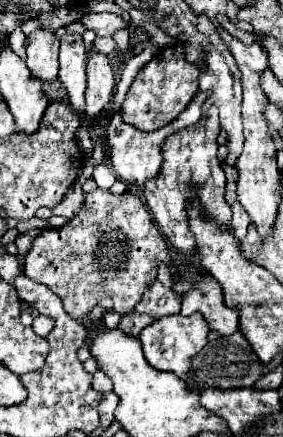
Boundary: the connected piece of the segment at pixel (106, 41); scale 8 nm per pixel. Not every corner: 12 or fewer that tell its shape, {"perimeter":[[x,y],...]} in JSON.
{"perimeter":[[97,38],[97,50],[115,54],[119,50],[113,38]]}

